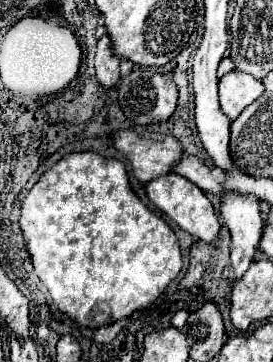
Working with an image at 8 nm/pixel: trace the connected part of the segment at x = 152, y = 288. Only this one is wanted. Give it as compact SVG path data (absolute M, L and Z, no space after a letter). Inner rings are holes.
M83 151L83 153L71 153L65 155L61 161L57 161L49 171L45 171L41 175L41 179L31 187L29 195L25 197L23 205L21 205L21 229L25 233L25 243L31 245L31 261L33 261L33 269L37 273L37 277L43 281L43 285L49 289L55 305L67 313L73 321L77 321L83 327L103 327L109 323L115 323L123 317L129 317L133 311L149 307L153 301L157 301L157 297L165 291L165 287L179 275L181 271L181 247L177 241L177 235L173 233L173 229L161 219L161 215L157 215L155 211L151 211L149 207L143 205L143 201L137 197L137 193L131 189L129 177L127 177L127 169L119 159L107 159L99 153L93 151Z

